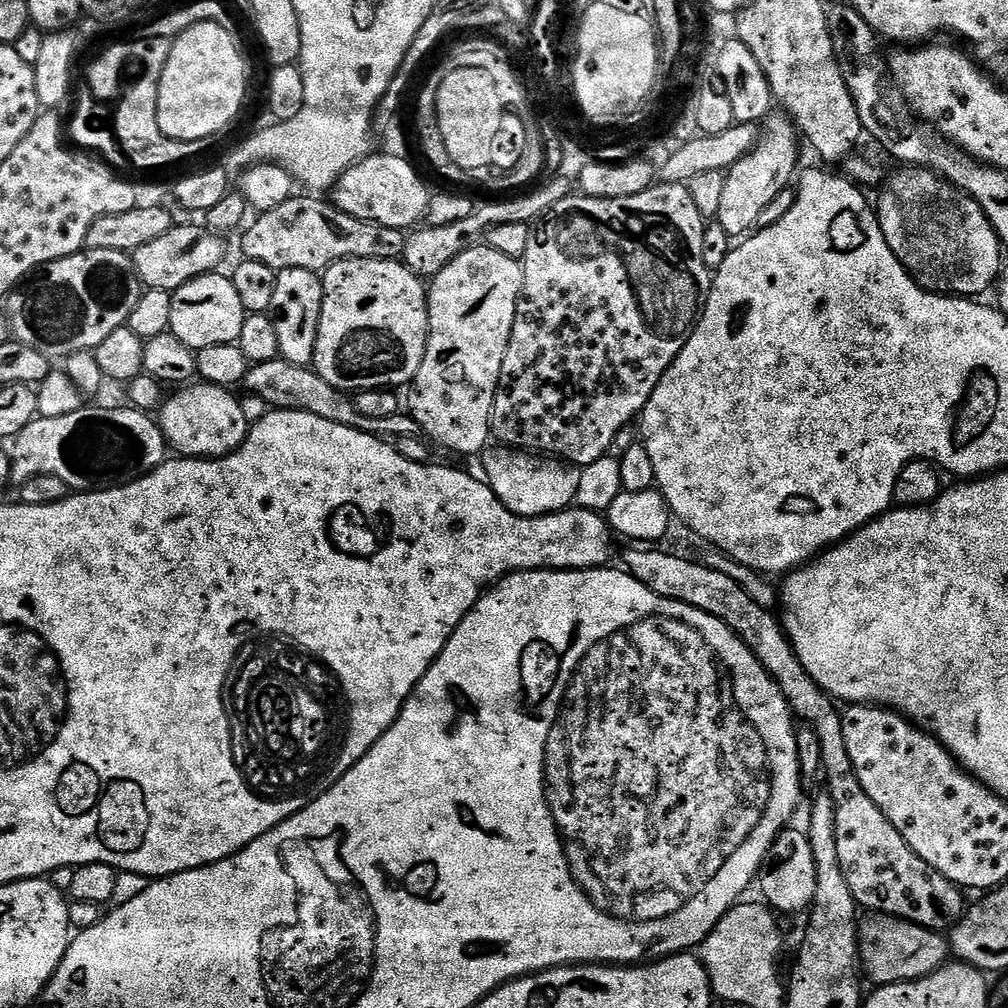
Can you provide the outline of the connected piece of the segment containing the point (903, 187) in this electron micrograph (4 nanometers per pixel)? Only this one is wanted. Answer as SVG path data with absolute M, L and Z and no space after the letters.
M904 166L883 181L879 189L880 201L874 211L880 220L880 229L902 266L912 273L917 284L930 292L955 294L961 298L980 298L984 291L995 285L1000 274L1000 235L978 202L964 194L957 194L940 176L926 168Z

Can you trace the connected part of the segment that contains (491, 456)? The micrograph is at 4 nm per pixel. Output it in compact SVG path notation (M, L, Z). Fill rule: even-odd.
M507 446L485 448L482 459L484 459L483 479L494 490L502 506L506 506L506 510L514 514L539 516L546 512L562 512L576 504L581 469L575 464Z

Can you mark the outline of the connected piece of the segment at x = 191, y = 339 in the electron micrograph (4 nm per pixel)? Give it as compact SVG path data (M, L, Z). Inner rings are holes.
M220 275L200 276L197 280L186 282L172 293L170 331L193 350L235 344L242 334L242 322L246 313L238 299L238 290L234 290L227 275Z

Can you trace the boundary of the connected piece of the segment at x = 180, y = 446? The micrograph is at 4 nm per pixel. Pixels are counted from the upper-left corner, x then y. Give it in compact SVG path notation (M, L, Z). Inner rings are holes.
M196 382L173 392L176 393L158 408L160 430L173 453L184 458L215 458L242 446L250 424L242 414L241 397L235 391Z

